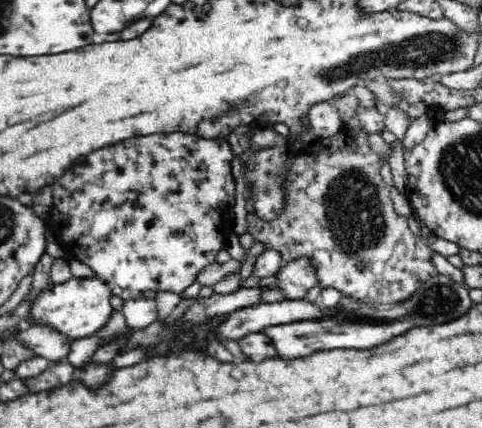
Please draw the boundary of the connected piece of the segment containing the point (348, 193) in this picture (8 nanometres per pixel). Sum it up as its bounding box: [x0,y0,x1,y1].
[246,126,440,305]

